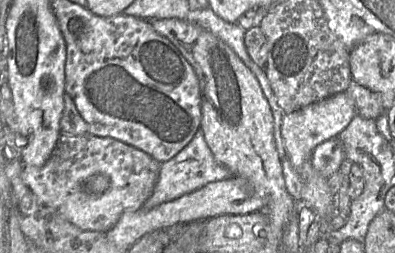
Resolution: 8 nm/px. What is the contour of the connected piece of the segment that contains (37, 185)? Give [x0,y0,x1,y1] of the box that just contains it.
[22,133,161,232]

